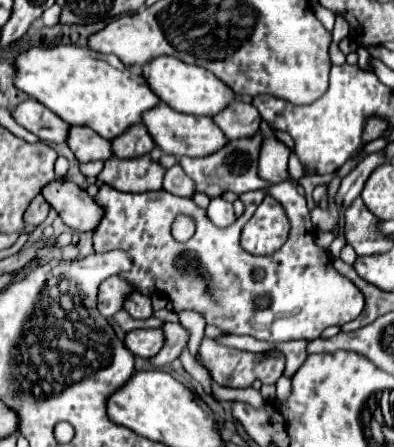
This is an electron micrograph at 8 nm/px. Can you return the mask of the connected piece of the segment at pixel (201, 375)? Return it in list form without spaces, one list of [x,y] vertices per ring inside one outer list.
[[[184,351],[184,355],[180,357],[180,361],[182,361],[186,373],[190,373],[190,375],[192,375],[192,377],[194,377],[202,387],[204,387],[204,393],[212,395],[212,385],[208,383],[208,371],[206,371],[200,363],[196,363],[194,357],[192,357],[188,351]]]

